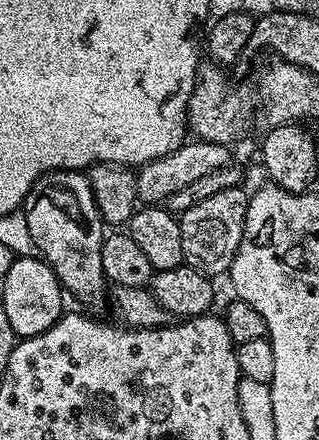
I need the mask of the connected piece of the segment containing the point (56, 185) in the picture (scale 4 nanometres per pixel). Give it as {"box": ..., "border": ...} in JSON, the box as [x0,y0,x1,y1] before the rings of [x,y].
{"box":[24,169,108,301],"border":[[[76,169],[45,173],[28,191],[24,202],[30,244],[49,263],[63,290],[82,301],[98,301],[108,289],[100,263],[104,222],[98,214],[89,176]]]}

